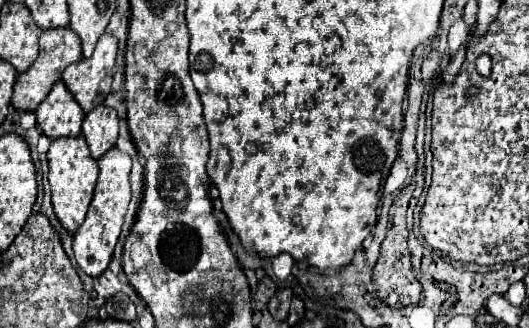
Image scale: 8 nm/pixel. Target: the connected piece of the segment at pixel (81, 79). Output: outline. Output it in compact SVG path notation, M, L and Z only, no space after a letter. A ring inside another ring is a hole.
M103 33L89 59L81 59L63 71L63 83L73 93L85 113L95 109L111 91L113 67L117 55L117 39Z

